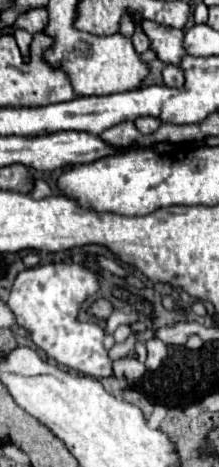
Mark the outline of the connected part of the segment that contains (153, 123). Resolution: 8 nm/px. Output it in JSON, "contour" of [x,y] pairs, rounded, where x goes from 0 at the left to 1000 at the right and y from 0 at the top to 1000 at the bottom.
{"contour":[[[626,253],[616,270],[644,287],[699,287],[735,270],[735,257],[726,253]]]}

